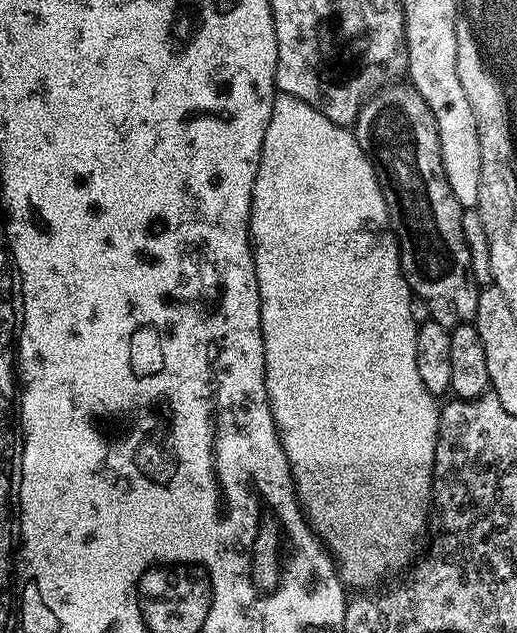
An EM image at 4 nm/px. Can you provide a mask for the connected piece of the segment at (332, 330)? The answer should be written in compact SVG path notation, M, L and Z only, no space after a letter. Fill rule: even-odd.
M276 94L273 101L273 117L269 121L269 129L265 129L261 161L255 174L251 198L251 242L256 264L262 267L257 277L257 289L261 297L261 329L265 345L265 389L271 402L275 427L279 431L279 440L285 449L285 457L291 463L299 506L302 507L311 530L323 540L327 550L331 552L339 568L339 578L344 584L367 583L370 579L385 574L387 566L398 555L403 555L410 549L411 542L418 537L422 527L424 530L428 522L431 470L437 449L441 407L436 396L431 395L429 389L425 389L421 373L417 373L419 323L417 318L415 319L414 309L411 308L411 303L413 304L411 287L403 279L399 242L395 240L395 230L391 227L385 197L379 188L373 165L355 140L354 130L329 121L329 117L322 115L316 107L292 95ZM275 239L287 239L288 257L299 259L303 267L318 265L319 259L315 256L314 247L318 245L319 239L323 239L323 271L271 271L275 263L267 259L267 255L274 253Z

